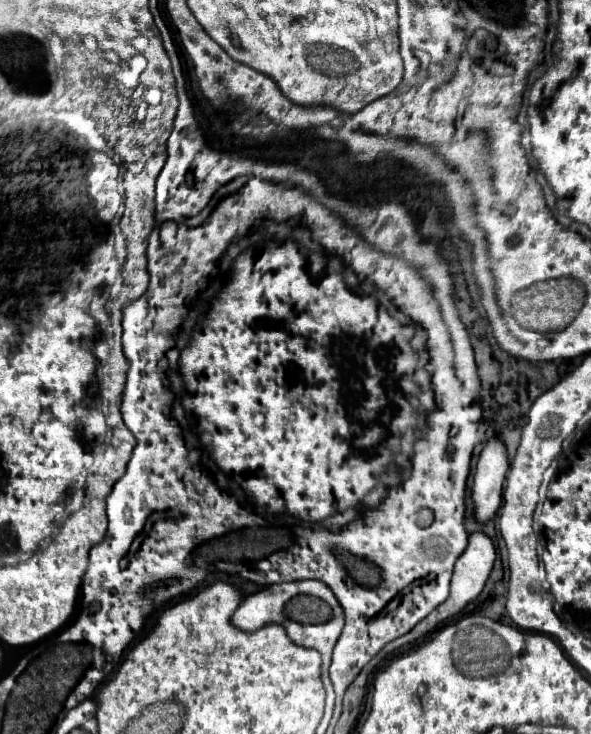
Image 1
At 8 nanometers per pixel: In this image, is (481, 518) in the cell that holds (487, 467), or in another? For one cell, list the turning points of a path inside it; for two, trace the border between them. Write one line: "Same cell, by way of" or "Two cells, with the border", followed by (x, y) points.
Same cell, by way of (485, 503)

